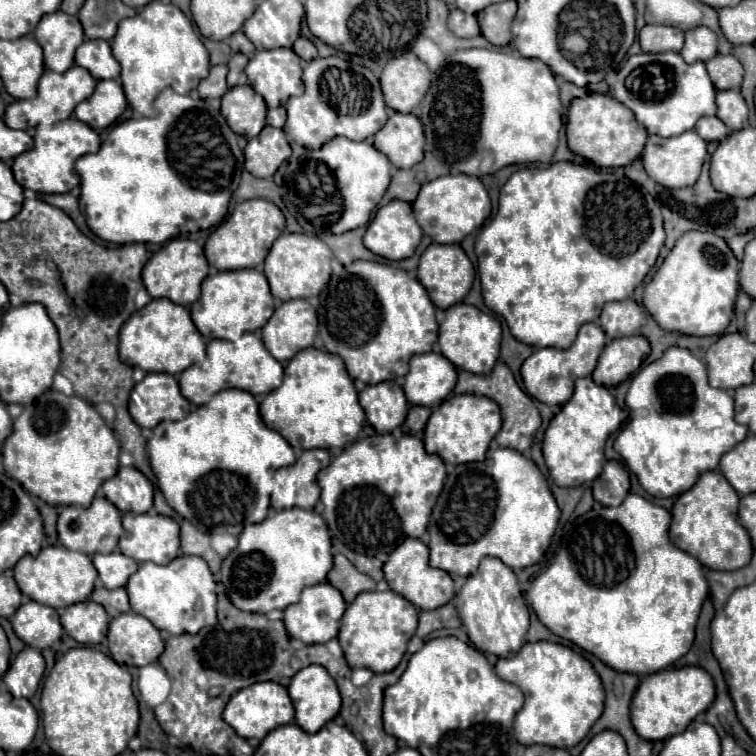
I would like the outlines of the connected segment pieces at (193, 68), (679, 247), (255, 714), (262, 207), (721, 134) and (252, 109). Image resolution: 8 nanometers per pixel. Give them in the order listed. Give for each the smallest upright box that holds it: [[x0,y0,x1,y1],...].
[[112,1,210,117],[644,231,740,337],[224,681,294,739],[204,199,284,271],[694,117,730,141],[222,85,266,139]]

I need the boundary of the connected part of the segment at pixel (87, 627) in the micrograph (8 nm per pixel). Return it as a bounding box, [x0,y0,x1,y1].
[60,601,110,645]

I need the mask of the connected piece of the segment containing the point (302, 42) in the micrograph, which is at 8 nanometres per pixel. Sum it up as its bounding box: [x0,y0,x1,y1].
[292,37,318,61]

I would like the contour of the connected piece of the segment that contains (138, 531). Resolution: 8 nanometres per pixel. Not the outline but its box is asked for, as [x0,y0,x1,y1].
[120,513,180,565]

